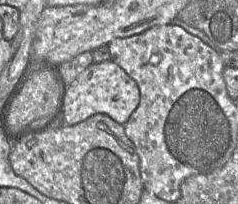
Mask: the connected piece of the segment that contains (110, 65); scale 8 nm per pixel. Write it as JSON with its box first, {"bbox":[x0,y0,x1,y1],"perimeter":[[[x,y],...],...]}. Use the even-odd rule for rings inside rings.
{"bbox":[61,61,139,126],"perimeter":[[[112,61],[91,64],[68,87],[61,124],[72,126],[95,114],[106,114],[115,122],[124,125],[139,103],[139,87],[121,67]]]}

